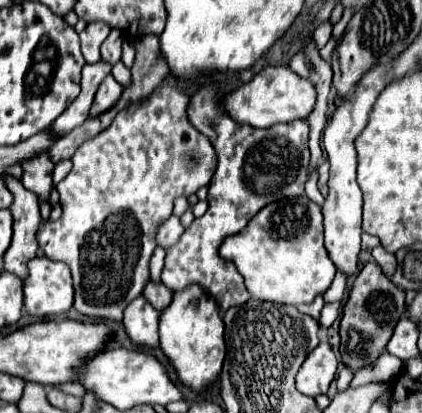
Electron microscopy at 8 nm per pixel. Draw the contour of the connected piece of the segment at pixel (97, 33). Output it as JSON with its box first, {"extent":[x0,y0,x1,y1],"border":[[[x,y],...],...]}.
{"extent":[80,22,110,64],"border":[[[90,22],[86,26],[86,30],[80,32],[80,46],[82,46],[82,54],[88,64],[100,62],[100,58],[102,58],[100,46],[108,34],[110,34],[110,26],[102,24],[102,22]]]}

